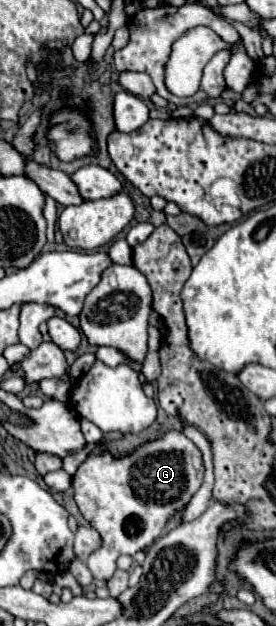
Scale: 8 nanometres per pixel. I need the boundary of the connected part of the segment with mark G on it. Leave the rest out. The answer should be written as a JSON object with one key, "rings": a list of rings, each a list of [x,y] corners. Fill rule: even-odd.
{"rings":[[[178,430],[148,440],[122,458],[112,456],[108,448],[90,454],[74,472],[72,488],[80,514],[102,536],[102,548],[92,552],[86,560],[92,576],[106,582],[116,572],[116,560],[124,550],[148,548],[170,518],[190,502],[202,478],[202,452]]]}

